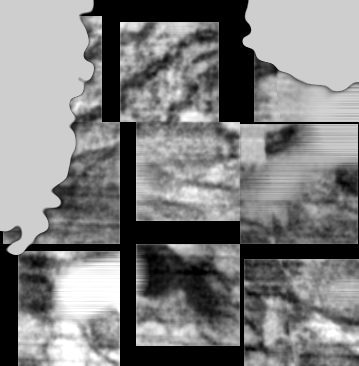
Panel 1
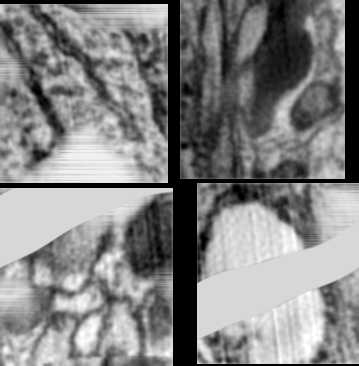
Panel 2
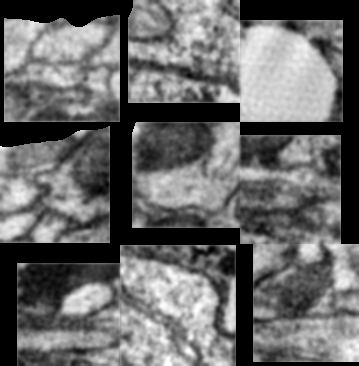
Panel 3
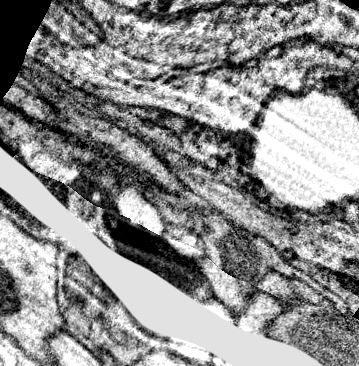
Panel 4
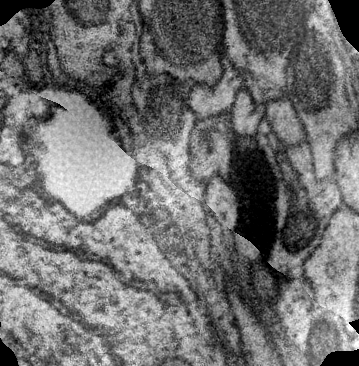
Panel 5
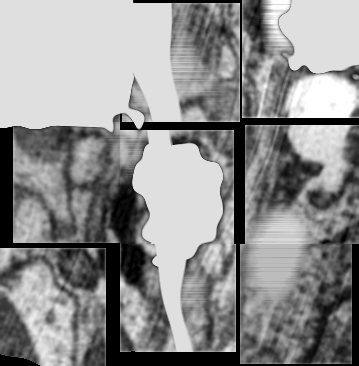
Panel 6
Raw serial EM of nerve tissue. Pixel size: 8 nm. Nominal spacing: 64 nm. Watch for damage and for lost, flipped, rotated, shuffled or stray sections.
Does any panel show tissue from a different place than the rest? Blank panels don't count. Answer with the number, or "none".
none

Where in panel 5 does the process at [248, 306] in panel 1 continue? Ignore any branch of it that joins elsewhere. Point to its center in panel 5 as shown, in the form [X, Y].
[210, 144]

